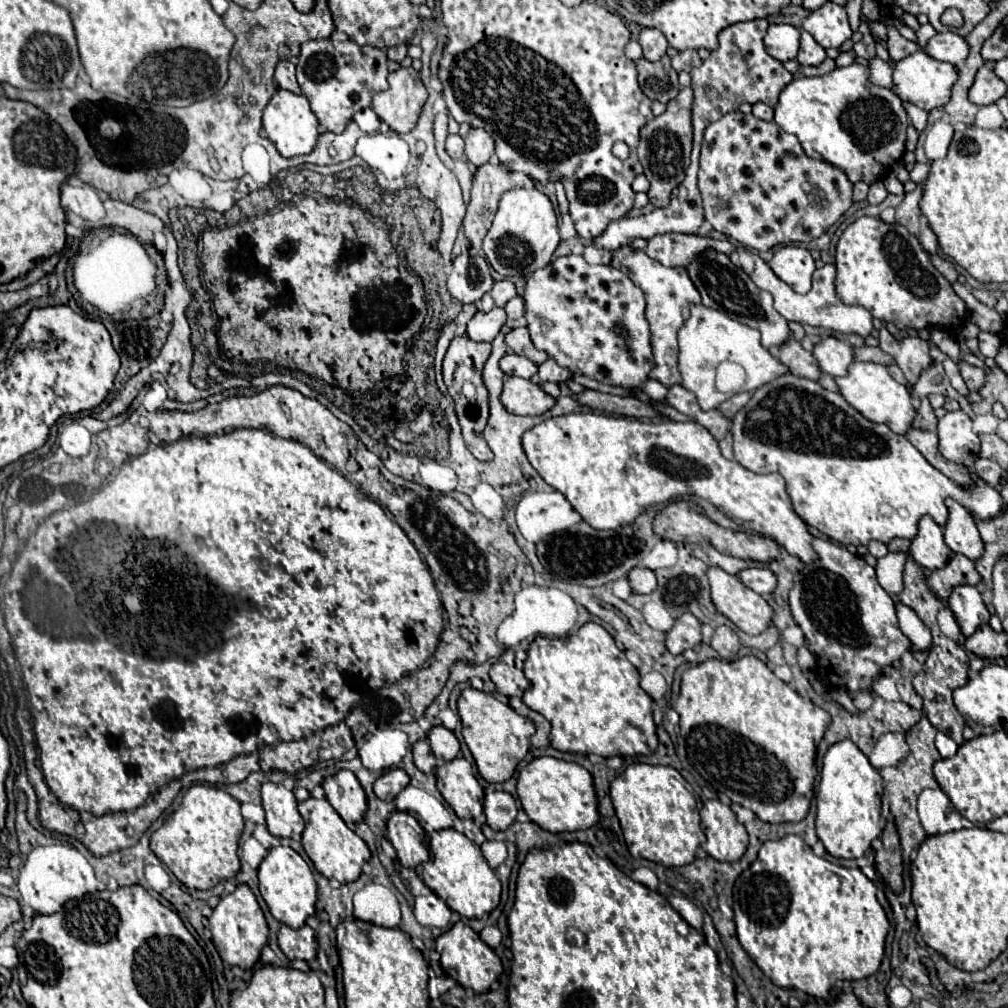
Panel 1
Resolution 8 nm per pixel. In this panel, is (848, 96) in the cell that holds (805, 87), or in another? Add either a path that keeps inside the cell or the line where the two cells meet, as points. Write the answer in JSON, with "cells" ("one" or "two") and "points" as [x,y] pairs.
{"cells":"one","points":[[830,96]]}

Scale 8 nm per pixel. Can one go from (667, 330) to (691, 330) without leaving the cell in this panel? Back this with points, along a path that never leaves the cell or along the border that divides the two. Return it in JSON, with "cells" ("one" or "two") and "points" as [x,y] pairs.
{"cells":"two","points":[[680,384],[681,377],[680,375],[678,375],[677,368],[677,332],[678,329],[681,328],[681,326],[690,318],[690,305],[702,303]]}

